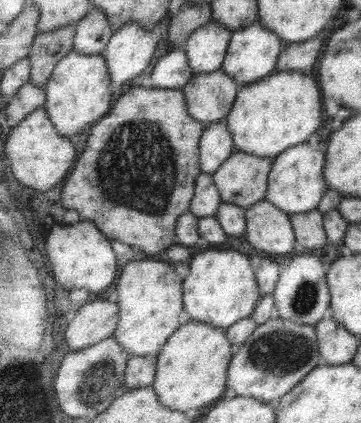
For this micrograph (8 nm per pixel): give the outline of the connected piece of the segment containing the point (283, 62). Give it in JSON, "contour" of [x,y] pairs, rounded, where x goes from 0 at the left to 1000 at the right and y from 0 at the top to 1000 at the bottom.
{"contour":[[[870,85],[856,95],[789,104],[770,132],[759,168],[828,168],[856,173],[864,154],[884,144],[892,92]]]}

